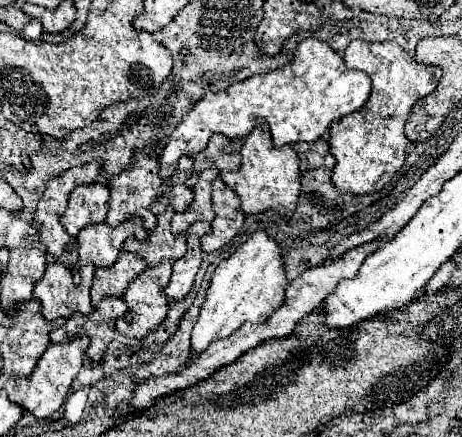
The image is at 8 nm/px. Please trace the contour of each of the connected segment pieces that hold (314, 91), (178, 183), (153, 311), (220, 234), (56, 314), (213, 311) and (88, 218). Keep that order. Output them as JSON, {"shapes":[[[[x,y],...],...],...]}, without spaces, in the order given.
{"shapes":[[[[305,39],[299,43],[295,59],[289,65],[265,75],[253,75],[225,91],[203,95],[187,111],[187,115],[183,115],[181,123],[169,135],[167,145],[159,151],[161,177],[173,175],[179,157],[195,157],[203,151],[209,137],[215,133],[231,139],[243,139],[255,125],[267,123],[275,147],[295,145],[299,141],[317,141],[335,119],[359,111],[369,99],[369,91],[371,81],[367,75],[347,69],[339,53],[331,51],[327,43],[319,39]]],[[[173,177],[171,193],[163,195],[163,199],[159,199],[159,203],[153,203],[153,205],[151,205],[151,211],[153,211],[153,215],[159,215],[159,213],[163,213],[169,205],[171,205],[175,211],[187,211],[189,205],[191,205],[191,201],[193,201],[193,191],[185,185],[183,179]]],[[[161,263],[159,267],[151,267],[151,269],[145,269],[133,283],[131,287],[127,287],[127,295],[123,297],[129,311],[123,319],[119,319],[119,323],[115,323],[117,331],[127,335],[127,337],[135,337],[135,339],[141,339],[153,331],[157,331],[157,327],[163,323],[163,319],[167,317],[167,311],[169,311],[169,305],[167,305],[167,297],[163,295],[163,289],[167,287],[169,283],[169,277],[171,277],[171,263]]],[[[215,179],[213,183],[213,209],[217,213],[215,221],[211,223],[211,233],[201,237],[201,249],[205,253],[213,253],[227,245],[241,229],[245,215],[239,211],[241,199],[221,181]]],[[[53,263],[47,267],[43,279],[33,287],[33,299],[41,303],[41,315],[45,319],[69,319],[73,313],[89,315],[93,311],[89,289],[93,279],[93,267],[83,269],[81,285],[75,285],[71,271]]],[[[253,233],[227,261],[221,261],[211,273],[211,283],[201,307],[201,315],[191,333],[191,359],[203,353],[213,341],[229,337],[243,323],[265,323],[283,303],[287,277],[283,269],[281,247],[267,233]]],[[[91,183],[89,187],[75,187],[69,195],[69,207],[63,213],[63,227],[69,235],[79,235],[87,225],[105,221],[109,211],[109,189],[107,185]]]]}

